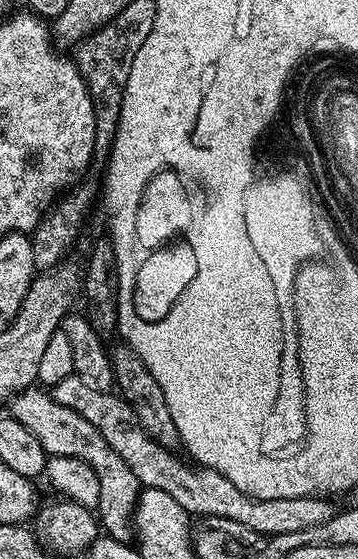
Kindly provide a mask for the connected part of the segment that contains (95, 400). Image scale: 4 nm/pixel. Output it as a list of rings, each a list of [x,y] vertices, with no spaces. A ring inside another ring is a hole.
[[[75,375],[51,386],[50,392],[55,401],[76,409],[78,415],[82,415],[89,423],[94,423],[98,431],[102,431],[102,439],[106,439],[106,443],[110,443],[110,447],[114,447],[114,451],[118,451],[118,455],[126,459],[130,471],[134,471],[143,488],[166,491],[166,495],[171,495],[178,499],[178,503],[182,503],[189,515],[195,515],[197,518],[234,519],[234,523],[242,523],[242,527],[250,527],[266,535],[284,535],[286,531],[302,531],[306,527],[316,527],[318,523],[324,523],[333,515],[334,506],[328,501],[323,501],[323,496],[320,495],[298,499],[254,499],[238,491],[238,487],[234,487],[234,483],[230,483],[226,475],[218,475],[218,471],[213,469],[197,467],[183,456],[180,458],[179,452],[167,449],[162,443],[155,441],[144,430],[132,408],[124,402],[124,398],[115,392],[94,391]]]

